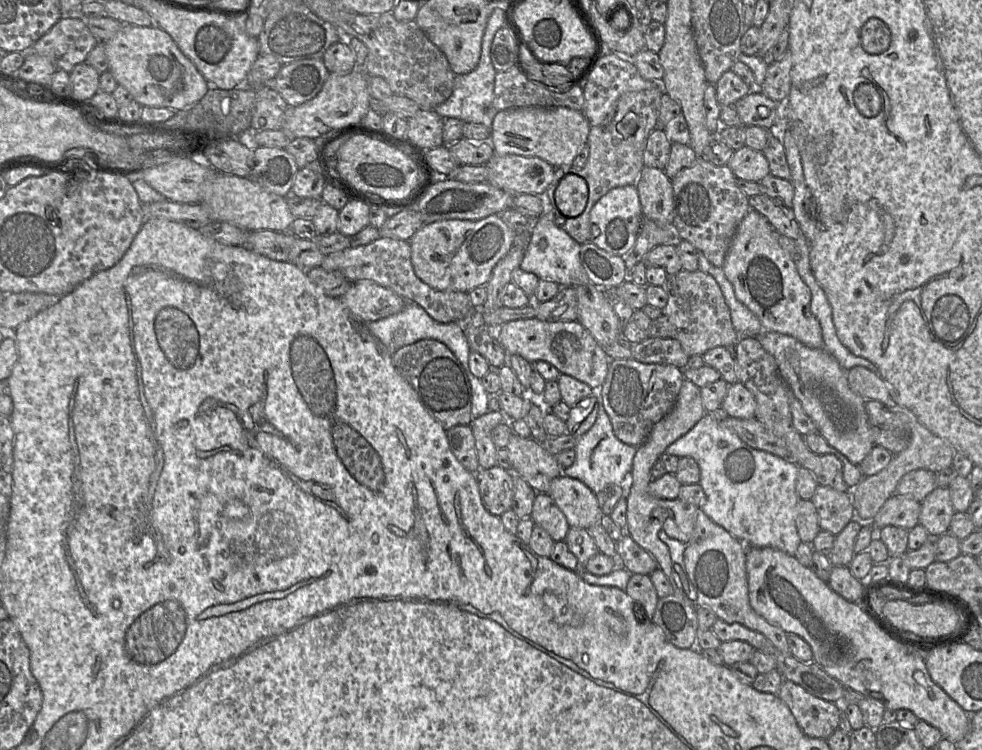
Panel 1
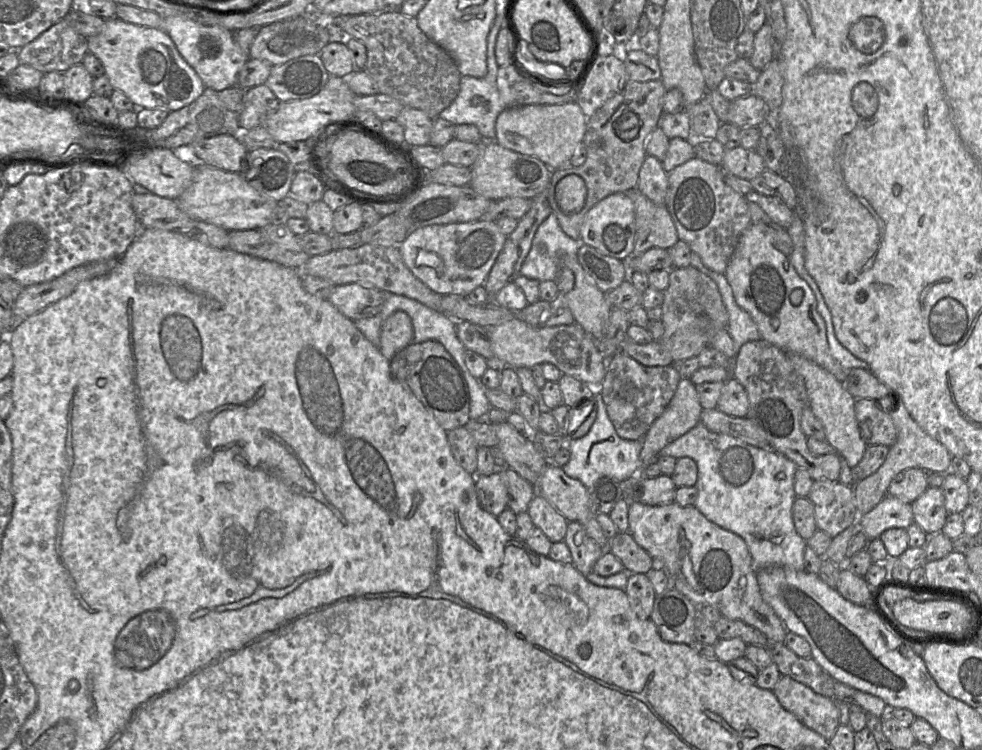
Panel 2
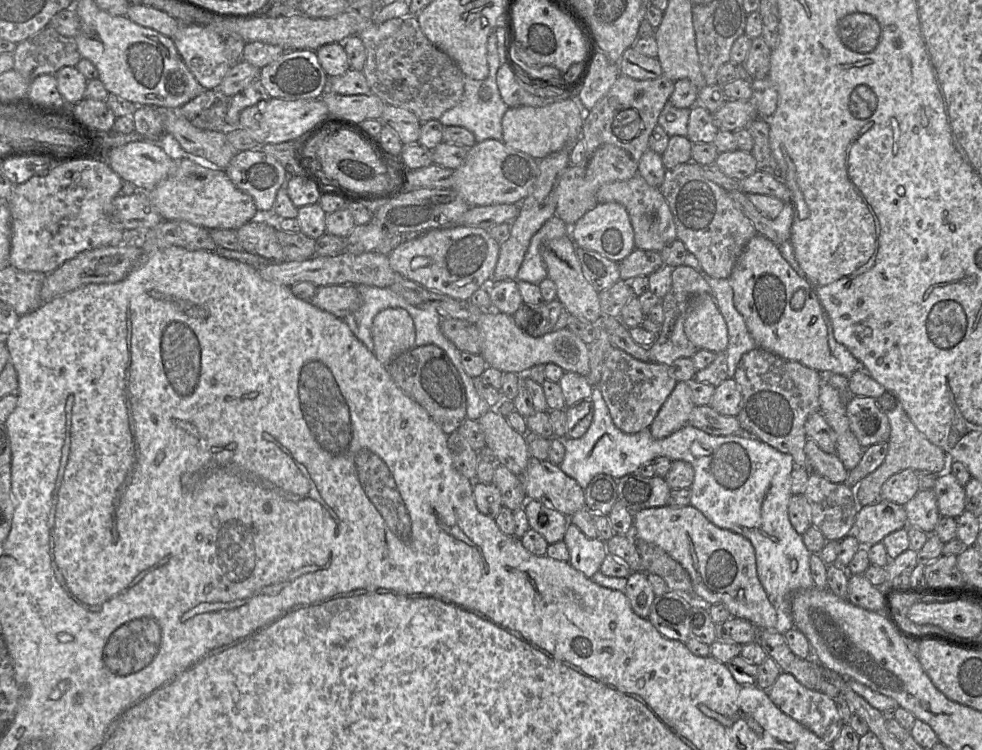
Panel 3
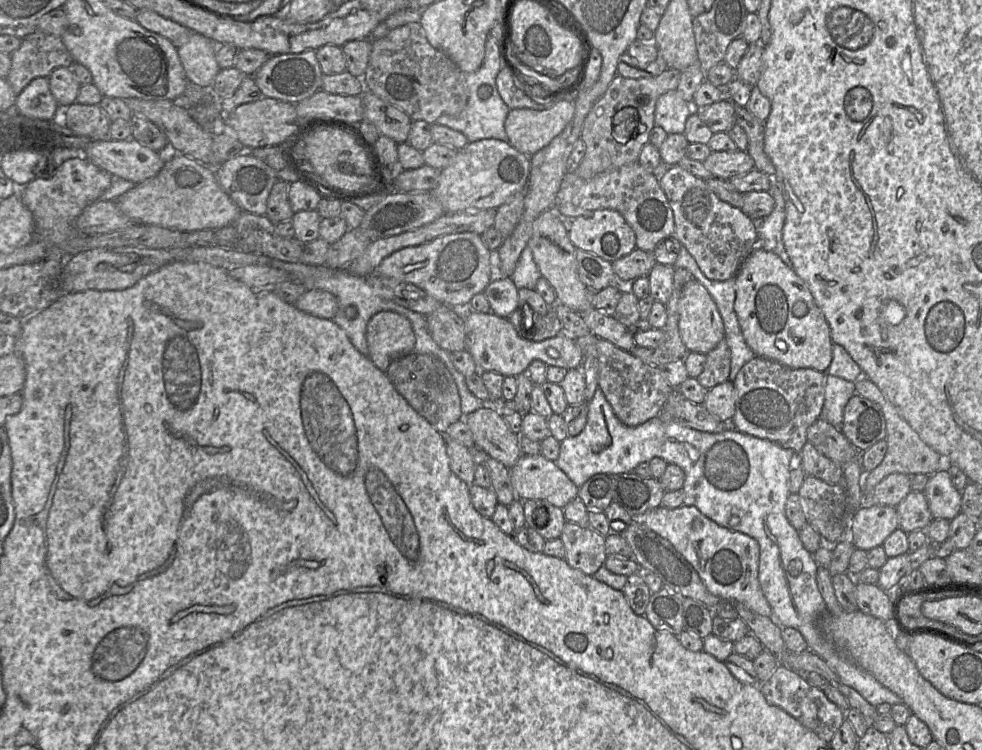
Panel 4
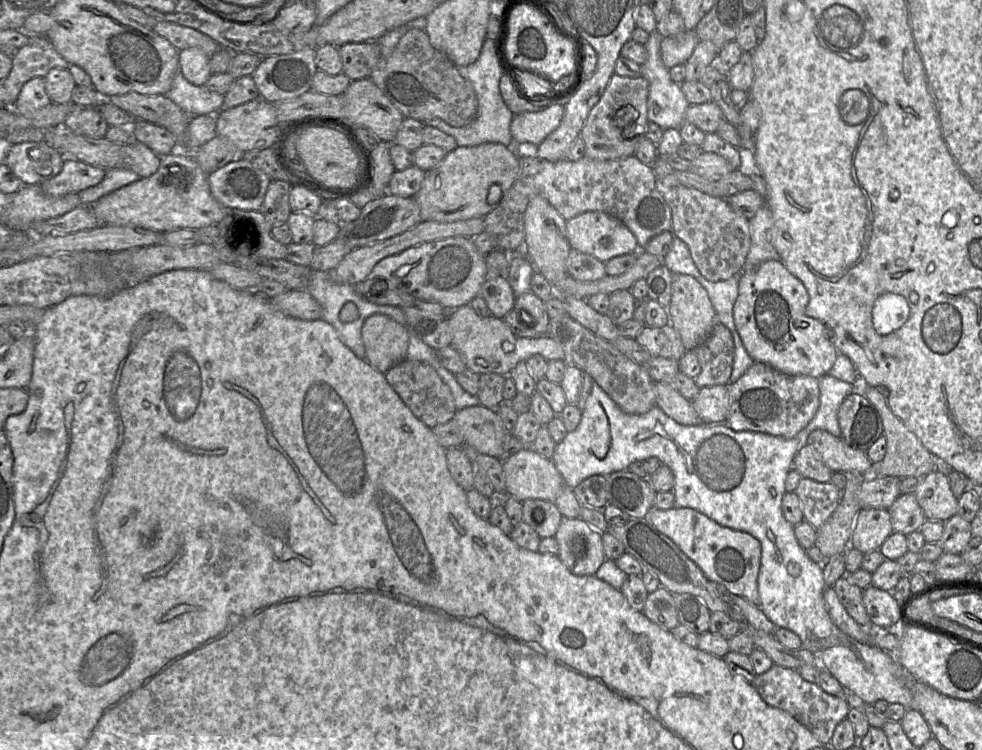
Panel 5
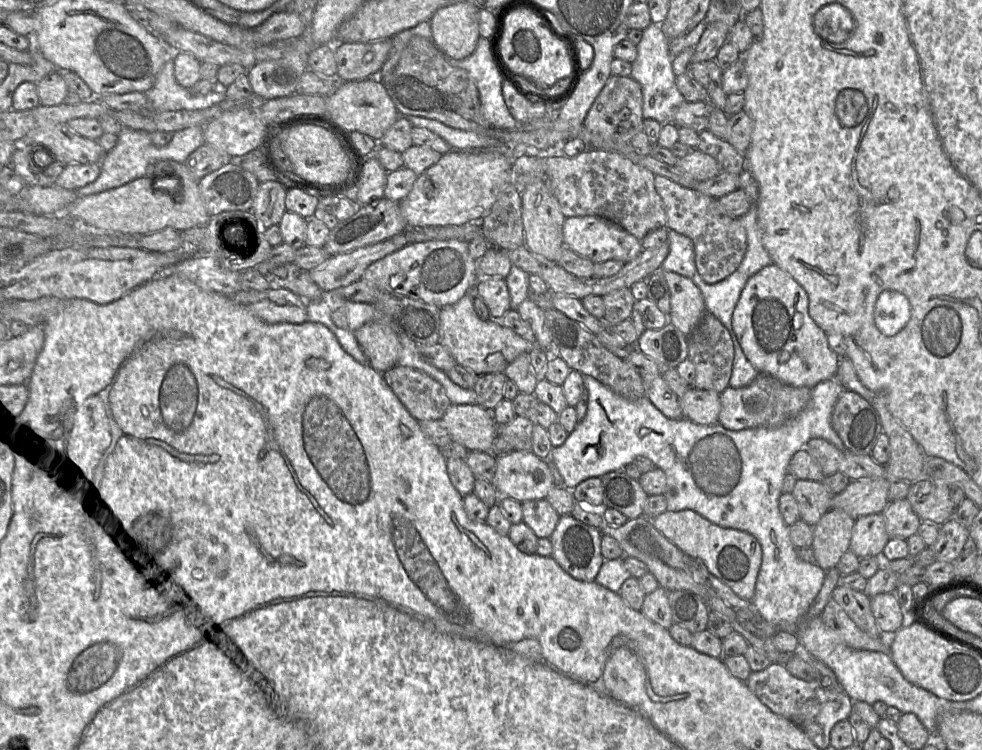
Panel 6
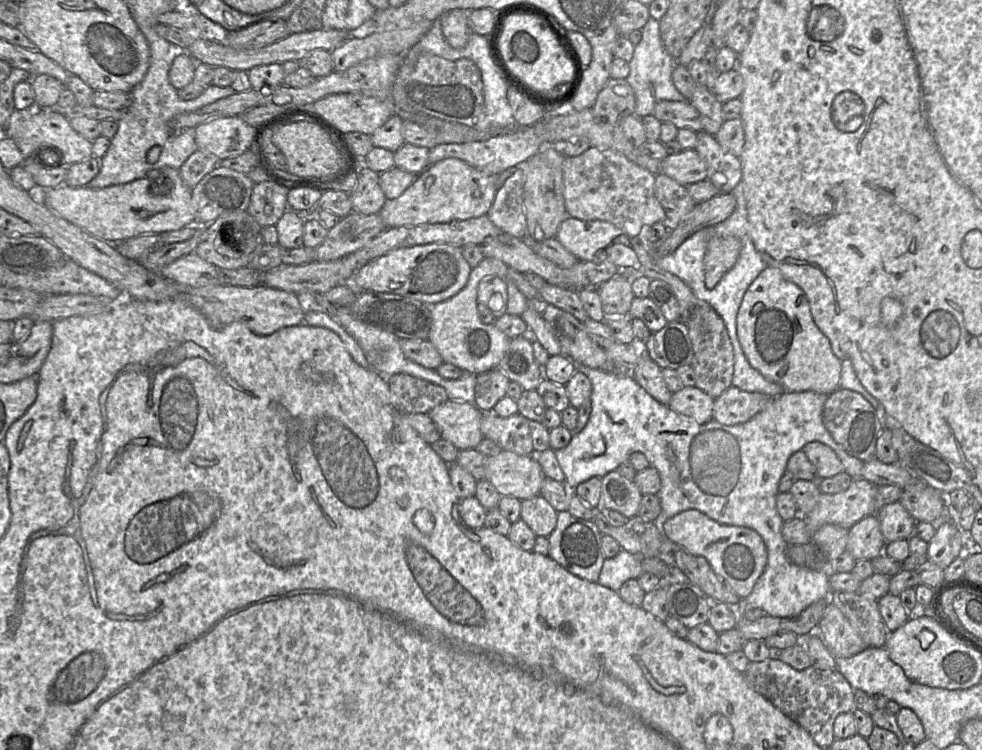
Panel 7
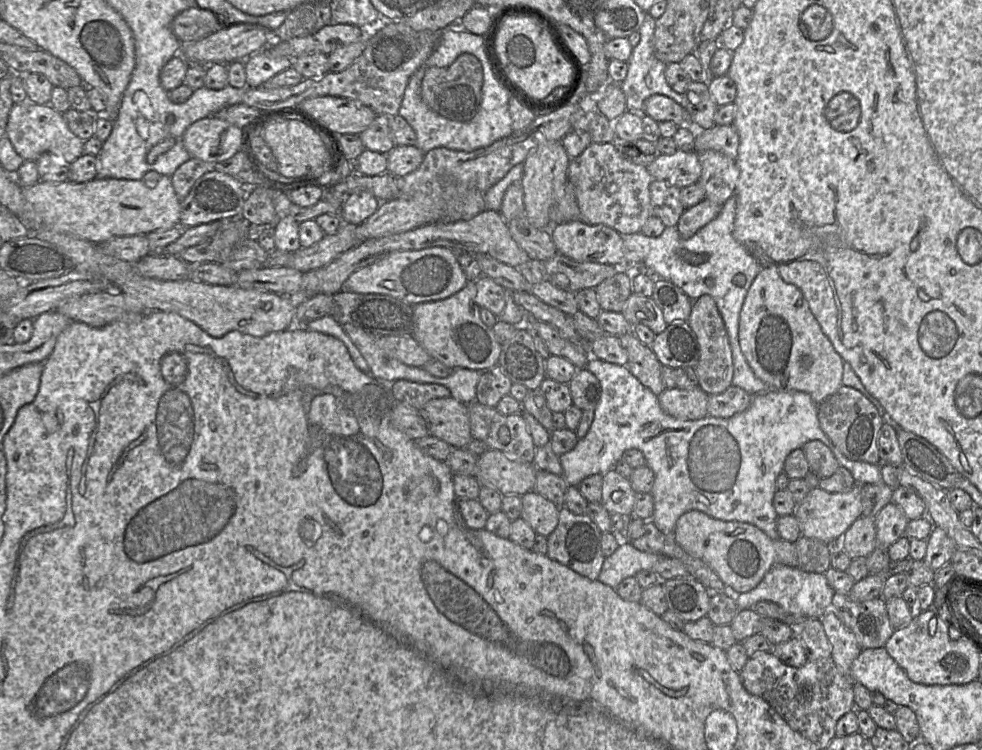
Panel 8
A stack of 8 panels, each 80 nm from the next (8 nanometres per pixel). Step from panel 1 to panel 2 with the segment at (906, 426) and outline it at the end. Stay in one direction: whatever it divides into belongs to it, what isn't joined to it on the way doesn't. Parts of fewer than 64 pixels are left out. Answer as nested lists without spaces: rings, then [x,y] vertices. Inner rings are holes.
[[[856,399],[855,416],[864,442],[870,445],[892,446],[897,440],[897,429],[890,418],[870,399]]]

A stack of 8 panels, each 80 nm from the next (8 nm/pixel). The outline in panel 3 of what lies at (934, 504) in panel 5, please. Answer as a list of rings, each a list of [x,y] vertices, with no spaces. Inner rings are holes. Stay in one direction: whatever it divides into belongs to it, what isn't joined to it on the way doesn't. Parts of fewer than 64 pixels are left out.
[[[953,474],[940,475],[932,489],[941,516],[959,517],[965,509],[965,488]]]

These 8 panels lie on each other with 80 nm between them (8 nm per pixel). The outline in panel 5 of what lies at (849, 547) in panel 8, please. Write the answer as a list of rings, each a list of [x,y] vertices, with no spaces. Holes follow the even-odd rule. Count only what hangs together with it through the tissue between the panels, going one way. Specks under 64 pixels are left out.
[[[862,508],[856,516],[849,547],[862,553],[878,550],[893,532],[888,509]]]

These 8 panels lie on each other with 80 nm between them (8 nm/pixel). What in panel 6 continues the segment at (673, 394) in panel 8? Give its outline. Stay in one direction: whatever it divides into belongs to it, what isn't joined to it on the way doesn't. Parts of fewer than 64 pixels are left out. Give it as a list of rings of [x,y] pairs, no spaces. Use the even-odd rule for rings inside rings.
[[[691,387],[679,398],[683,417],[701,425],[718,423],[720,394],[713,390]]]

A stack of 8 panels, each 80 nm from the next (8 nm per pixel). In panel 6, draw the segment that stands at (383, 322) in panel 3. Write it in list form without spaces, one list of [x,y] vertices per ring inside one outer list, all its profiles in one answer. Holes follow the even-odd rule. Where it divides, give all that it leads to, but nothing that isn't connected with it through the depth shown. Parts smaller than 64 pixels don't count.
[[[371,321],[359,328],[355,332],[355,336],[359,346],[367,357],[367,364],[374,370],[384,373],[397,365],[397,360],[401,352],[401,344],[397,334],[390,326]]]

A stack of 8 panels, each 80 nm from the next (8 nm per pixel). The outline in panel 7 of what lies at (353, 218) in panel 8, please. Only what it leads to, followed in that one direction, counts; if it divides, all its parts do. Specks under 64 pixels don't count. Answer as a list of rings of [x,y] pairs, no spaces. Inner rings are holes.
[[[360,166],[357,186],[350,194],[353,212],[364,215],[379,213],[386,202],[386,197],[379,185],[380,174],[365,166]]]

